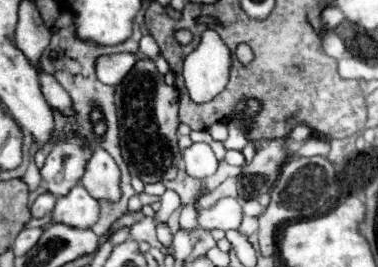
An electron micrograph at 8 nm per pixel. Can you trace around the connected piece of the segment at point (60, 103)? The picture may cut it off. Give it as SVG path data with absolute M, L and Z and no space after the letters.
M39 71L39 81L41 81L41 91L43 91L43 97L47 99L47 103L53 109L59 109L63 115L73 115L71 101L69 101L69 95L65 93L65 89L61 89L61 85L57 85L57 81L53 81L53 77L49 77L47 73L41 73L41 71Z

